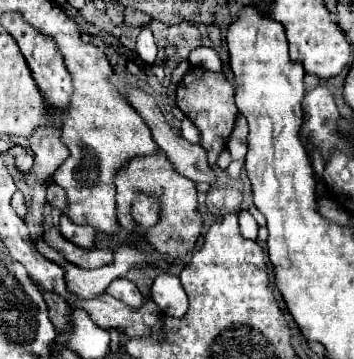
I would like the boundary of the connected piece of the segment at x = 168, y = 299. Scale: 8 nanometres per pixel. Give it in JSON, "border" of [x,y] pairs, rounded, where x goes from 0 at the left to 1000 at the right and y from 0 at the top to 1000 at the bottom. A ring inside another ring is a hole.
{"border":[[[475,760],[441,772],[429,794],[429,838],[480,883],[514,883],[531,866],[531,827],[508,794],[508,777]]]}

